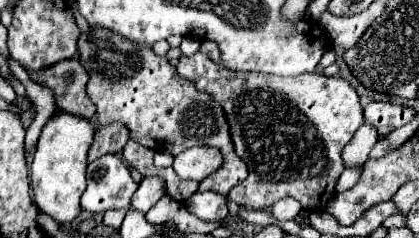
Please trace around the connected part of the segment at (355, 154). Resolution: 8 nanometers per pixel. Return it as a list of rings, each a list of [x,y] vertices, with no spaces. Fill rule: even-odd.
[[[361,124],[361,128],[353,136],[353,140],[343,148],[343,164],[351,166],[351,168],[363,166],[367,162],[371,148],[375,146],[377,138],[379,136],[375,134],[375,130],[371,130],[367,124]]]

